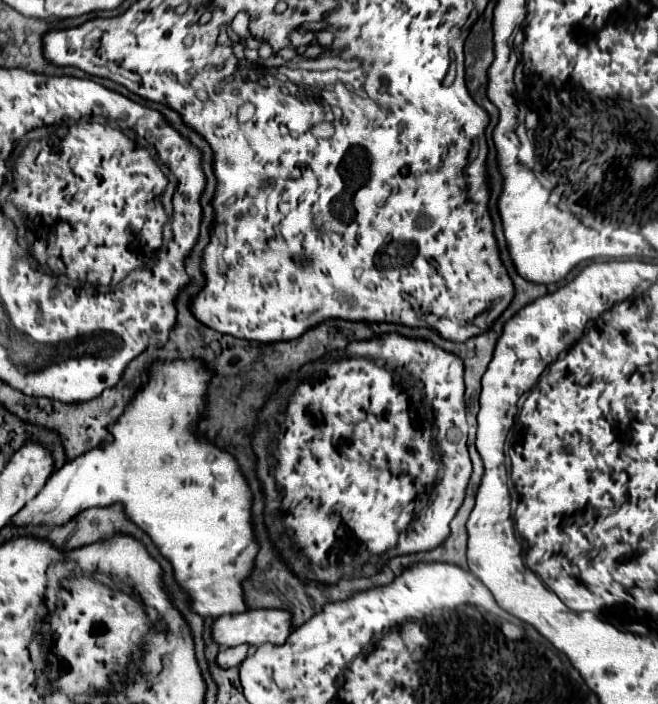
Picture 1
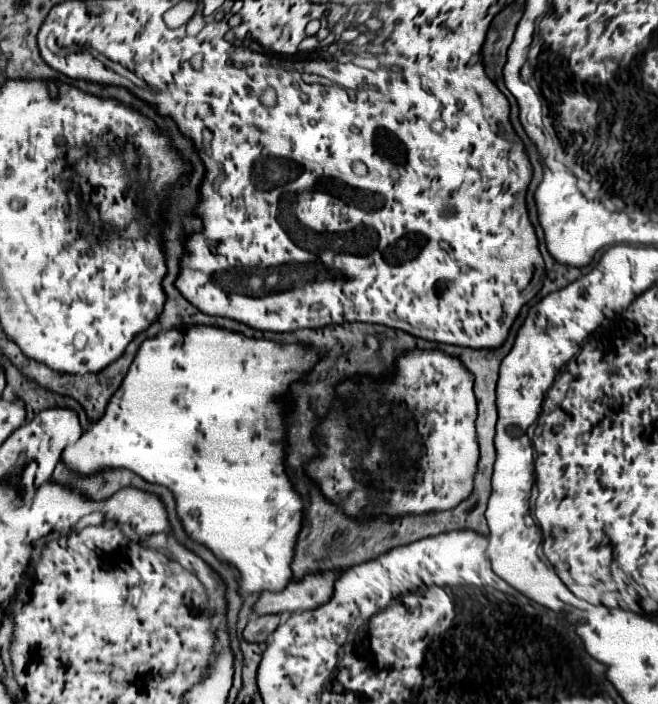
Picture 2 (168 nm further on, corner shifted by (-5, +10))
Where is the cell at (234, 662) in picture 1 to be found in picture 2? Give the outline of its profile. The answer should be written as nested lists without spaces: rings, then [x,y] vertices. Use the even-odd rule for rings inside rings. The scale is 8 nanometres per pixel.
[[[280,615],[250,617],[246,629],[242,631],[242,637],[244,637],[246,641],[252,641],[252,643],[264,643],[264,641],[274,633],[274,629],[278,627],[280,621],[282,621]]]

